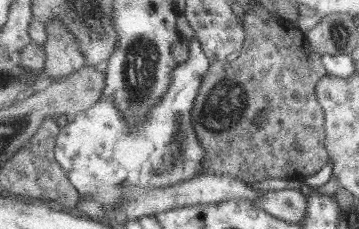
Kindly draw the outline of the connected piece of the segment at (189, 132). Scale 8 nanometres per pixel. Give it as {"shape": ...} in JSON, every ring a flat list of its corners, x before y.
{"shape":[[195,34,190,40,188,62,179,63,172,72,171,88,164,94,162,102,150,110,146,122,130,126,116,102,108,96,101,98,92,108,71,116,58,135,55,156,71,184,81,193,82,200,87,196,100,196,103,206,120,205,128,196,120,185,167,188,200,176,206,148,196,136,192,109,211,64]]}

